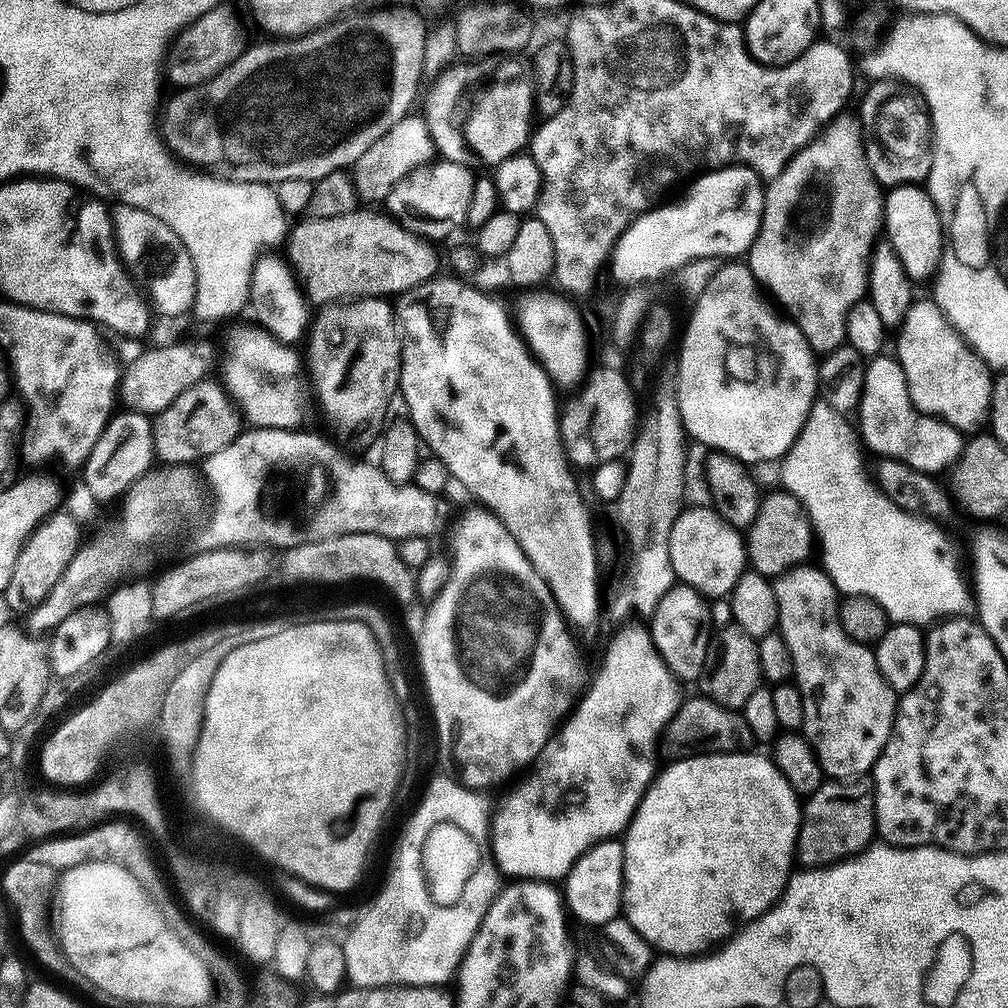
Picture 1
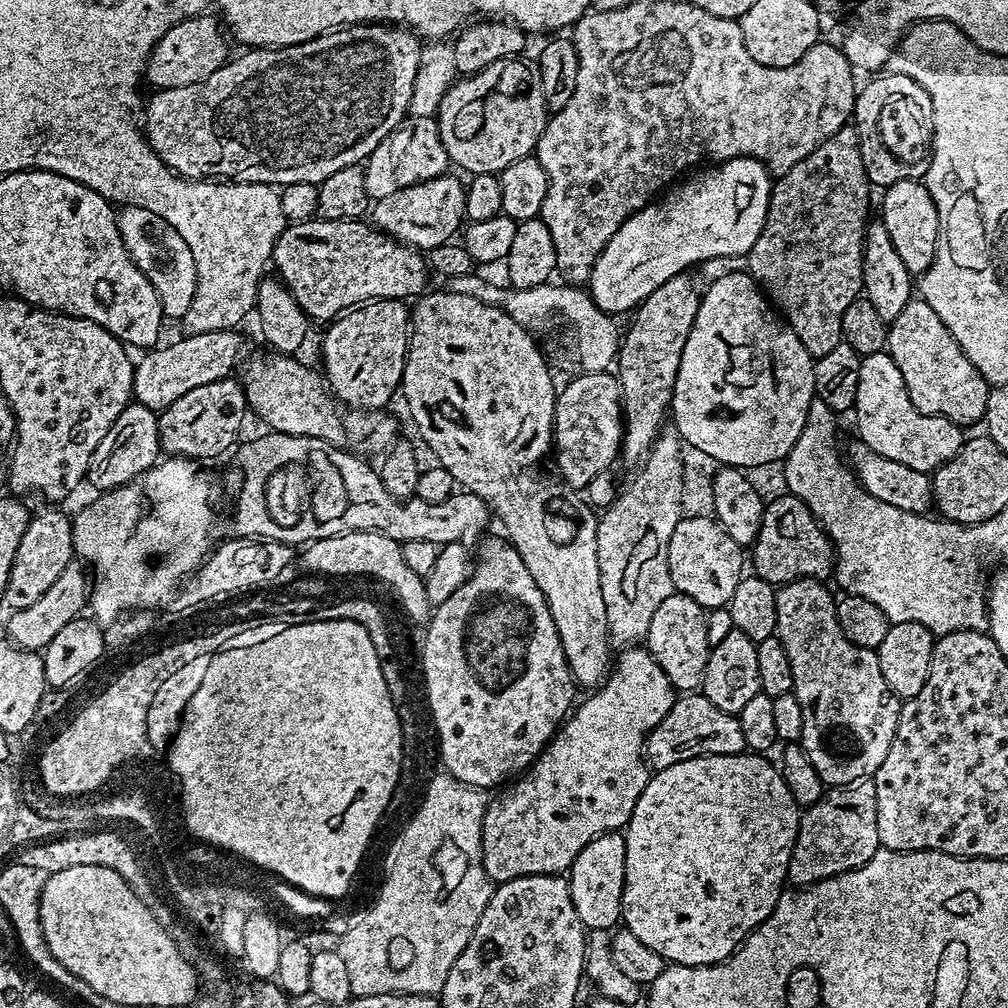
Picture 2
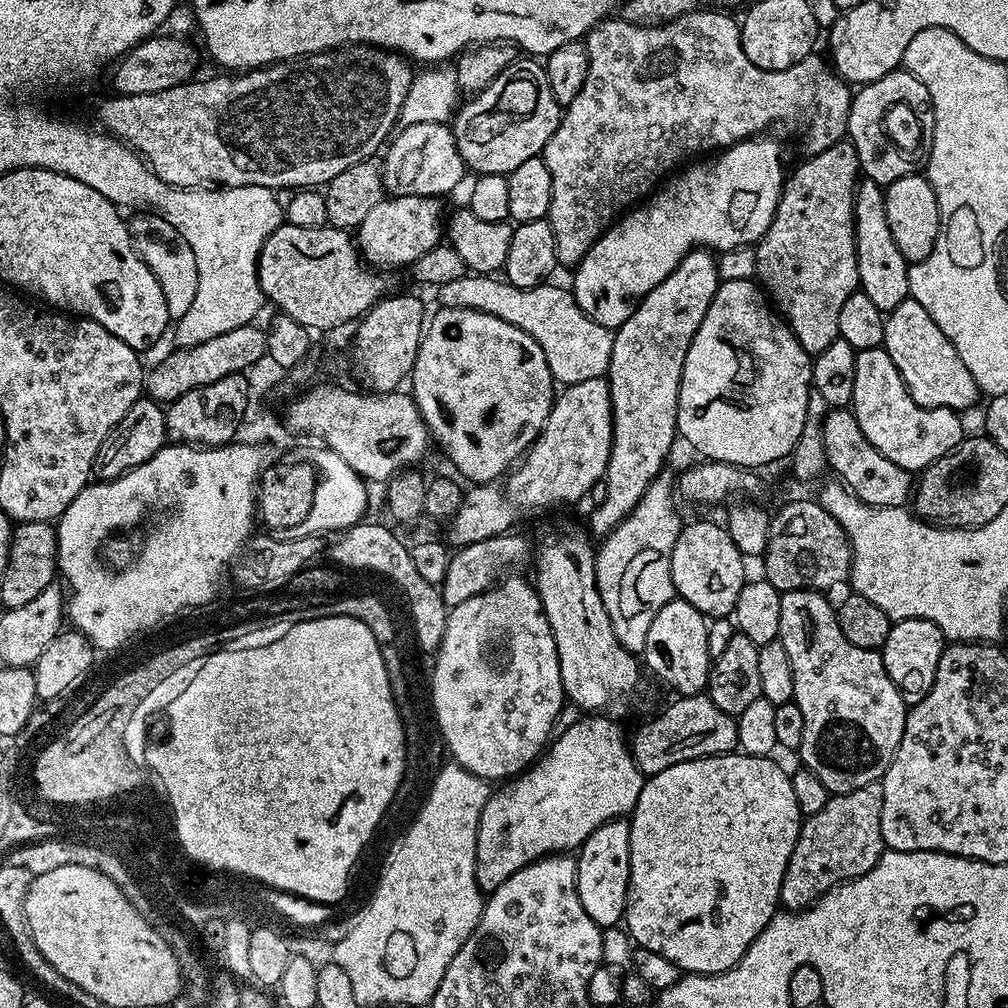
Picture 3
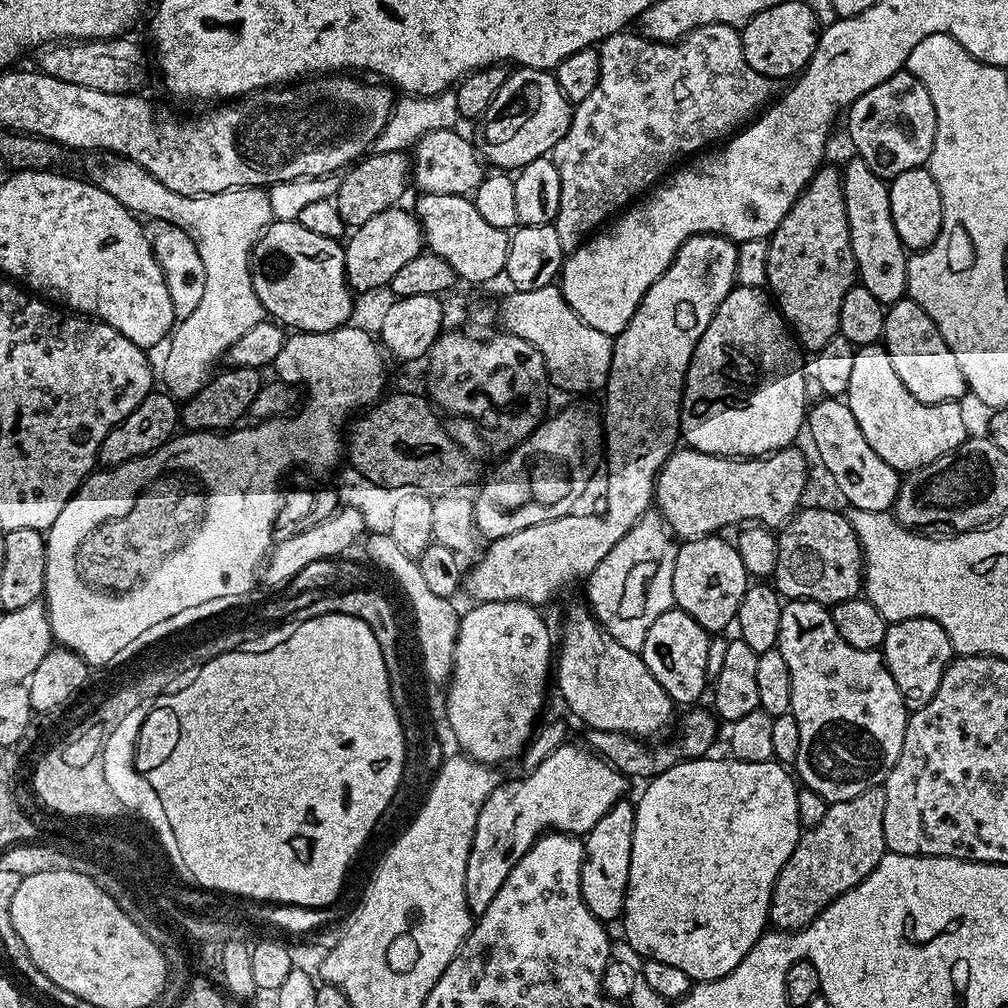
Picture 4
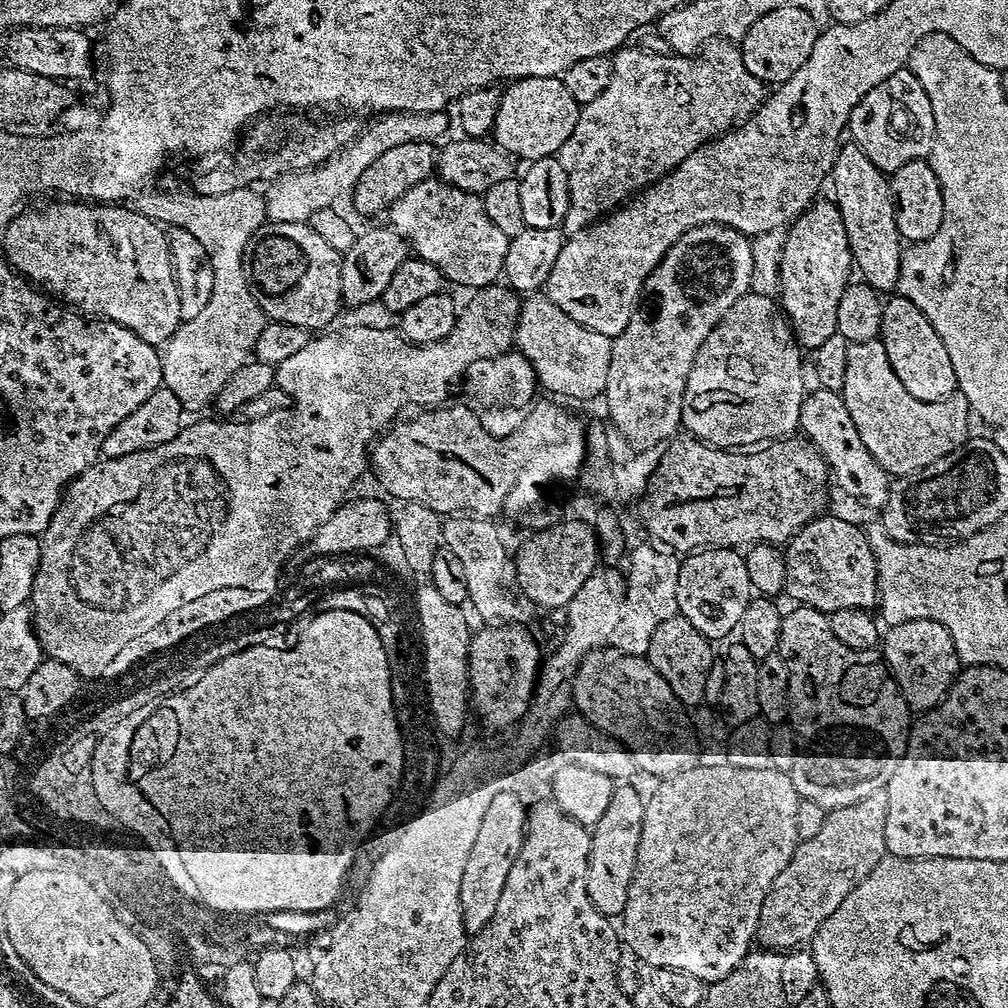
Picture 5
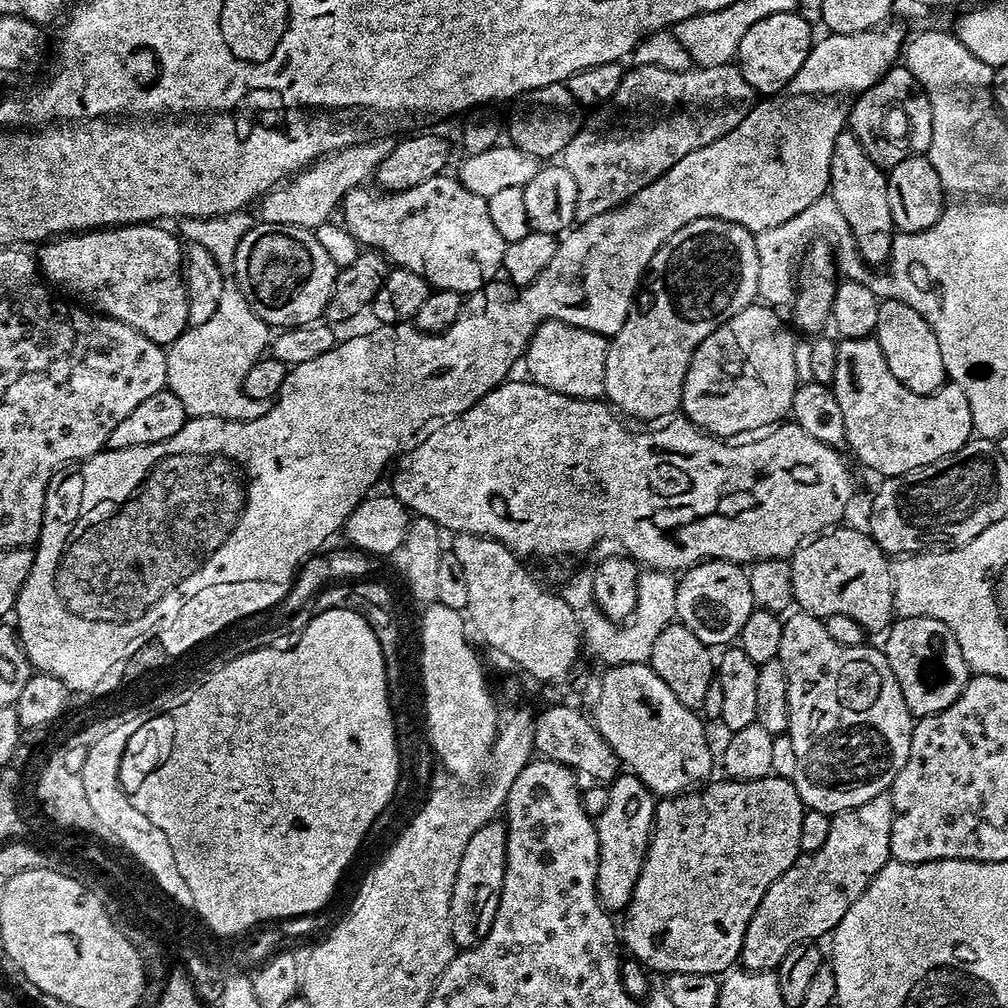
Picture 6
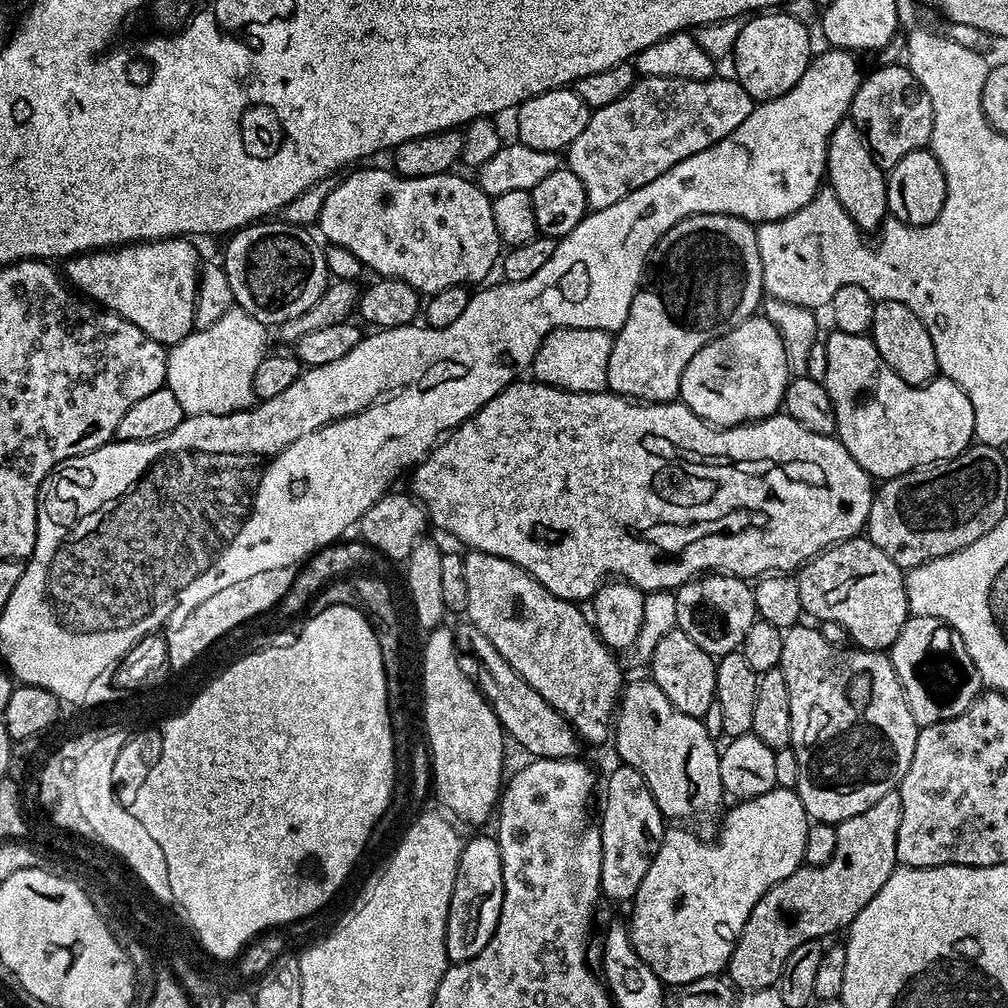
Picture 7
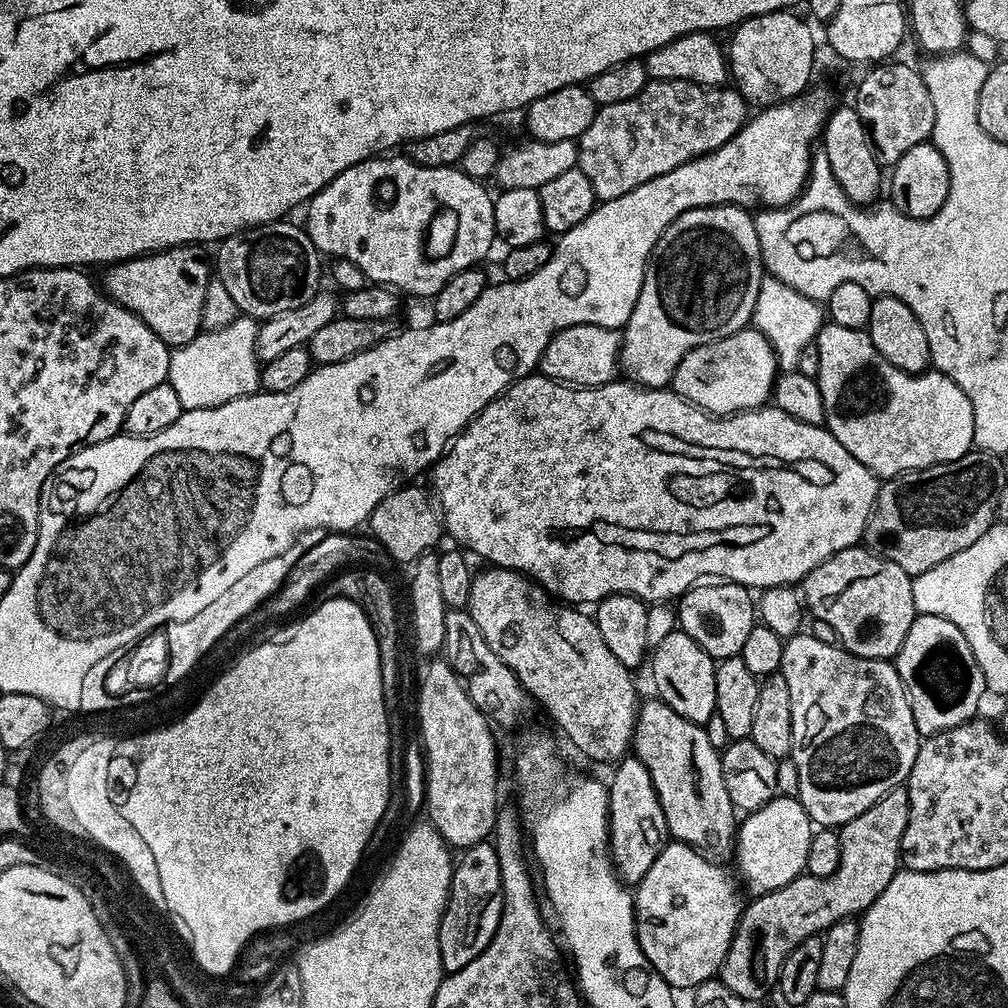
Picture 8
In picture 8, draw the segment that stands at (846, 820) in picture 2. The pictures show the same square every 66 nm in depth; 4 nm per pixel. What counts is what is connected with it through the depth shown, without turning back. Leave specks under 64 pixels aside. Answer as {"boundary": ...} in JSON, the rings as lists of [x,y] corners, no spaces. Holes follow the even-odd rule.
{"boundary":[[[907,787],[892,788],[878,802],[874,802],[874,806],[870,806],[870,810],[862,810],[862,814],[858,814],[858,818],[854,818],[850,822],[846,822],[840,829],[840,841],[842,842],[842,862],[838,862],[838,870],[834,870],[834,874],[830,874],[826,878],[818,878],[817,876],[809,876],[802,874],[798,878],[794,878],[794,882],[786,882],[786,886],[782,886],[778,890],[768,892],[764,896],[757,896],[751,902],[752,905],[745,907],[740,914],[740,921],[736,924],[736,933],[732,939],[732,945],[728,951],[728,957],[724,960],[724,965],[720,967],[718,978],[728,987],[731,992],[738,994],[738,998],[742,998],[746,1002],[752,1000],[760,1000],[768,991],[775,989],[780,982],[780,971],[782,970],[782,962],[786,962],[786,958],[790,954],[790,950],[794,950],[794,946],[798,946],[798,942],[806,942],[806,938],[811,936],[819,936],[823,934],[830,926],[834,926],[834,922],[839,920],[850,920],[859,917],[873,902],[878,898],[878,894],[882,894],[882,890],[886,890],[886,886],[890,886],[892,879],[896,877],[896,873],[901,871],[900,863],[900,847],[902,846],[902,834],[906,830],[906,822],[910,814],[910,798],[908,797]]]}

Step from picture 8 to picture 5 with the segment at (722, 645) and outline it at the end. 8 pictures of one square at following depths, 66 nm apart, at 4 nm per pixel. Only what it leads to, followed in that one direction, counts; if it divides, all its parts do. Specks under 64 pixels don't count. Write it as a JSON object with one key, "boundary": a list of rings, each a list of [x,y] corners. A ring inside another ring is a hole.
{"boundary":[[[709,546],[687,553],[680,560],[678,570],[678,594],[676,606],[679,615],[685,616],[710,642],[717,642],[740,627],[742,614],[752,601],[754,589],[750,574],[746,574],[746,562],[743,555],[735,548]]]}

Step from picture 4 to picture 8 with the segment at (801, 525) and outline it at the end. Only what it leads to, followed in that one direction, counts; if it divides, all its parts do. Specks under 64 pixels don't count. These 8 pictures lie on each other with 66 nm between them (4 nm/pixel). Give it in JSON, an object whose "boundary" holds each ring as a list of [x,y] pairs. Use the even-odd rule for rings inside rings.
{"boundary":[[[864,546],[847,548],[822,562],[802,582],[807,611],[834,626],[837,641],[850,654],[891,661],[900,653],[906,633],[918,615],[914,606],[913,577]]]}

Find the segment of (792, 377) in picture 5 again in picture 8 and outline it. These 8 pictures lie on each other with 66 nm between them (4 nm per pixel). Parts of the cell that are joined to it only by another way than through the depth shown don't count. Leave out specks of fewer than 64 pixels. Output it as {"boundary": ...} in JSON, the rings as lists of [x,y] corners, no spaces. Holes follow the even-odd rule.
{"boundary":[[[740,328],[721,340],[698,346],[678,362],[678,370],[672,375],[671,387],[690,404],[703,408],[713,416],[731,416],[733,412],[747,412],[754,408],[765,407],[769,403],[772,388],[776,385],[778,369],[776,355],[770,342],[757,328]]]}

